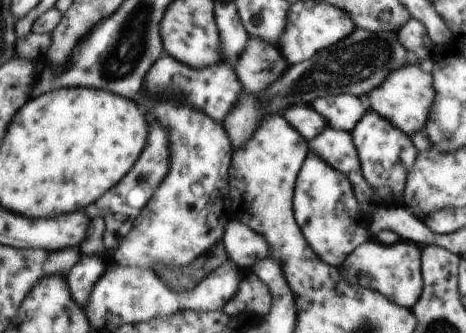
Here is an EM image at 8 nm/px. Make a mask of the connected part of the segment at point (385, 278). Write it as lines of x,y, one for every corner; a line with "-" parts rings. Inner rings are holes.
371,238
349,254
349,257
341,265
341,273
343,273
343,277
347,279
349,285
353,283
362,288
377,291
383,297
388,297
389,301
393,301
401,307
412,309
422,293
421,248
413,242
401,239
393,245
386,246

